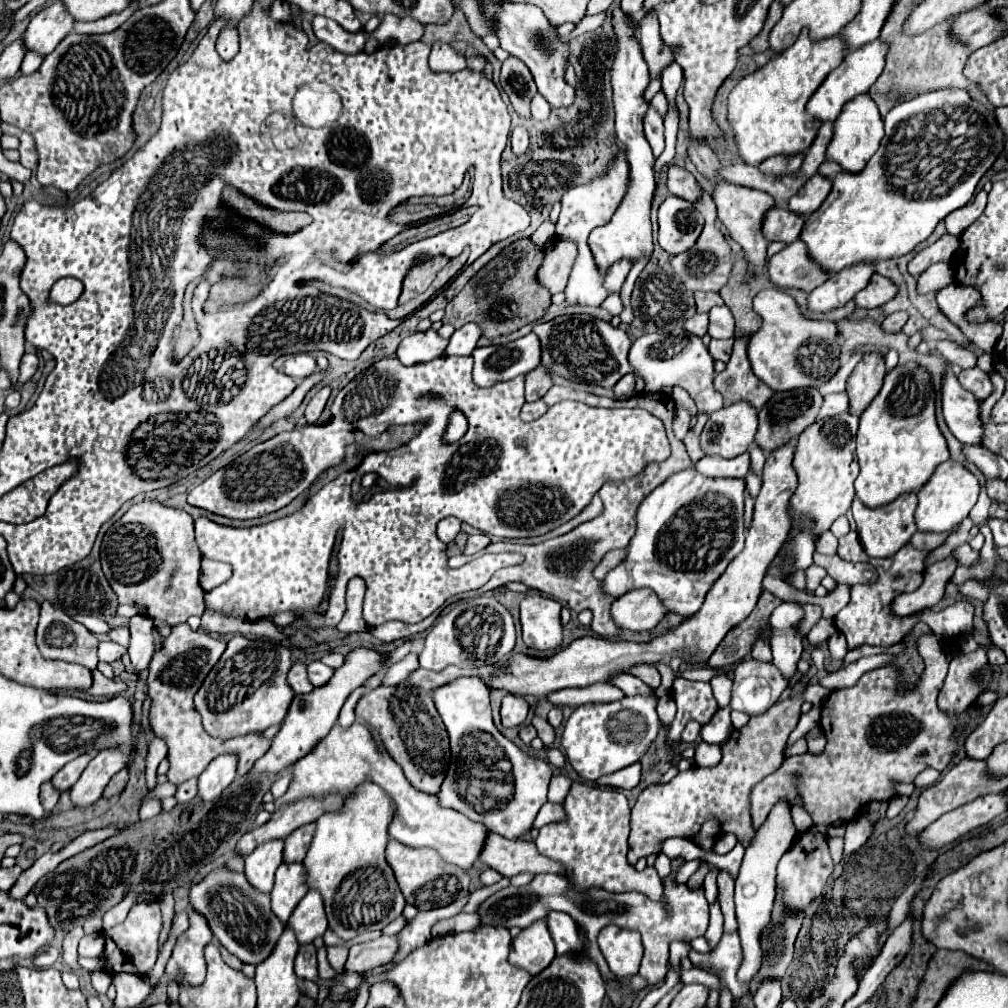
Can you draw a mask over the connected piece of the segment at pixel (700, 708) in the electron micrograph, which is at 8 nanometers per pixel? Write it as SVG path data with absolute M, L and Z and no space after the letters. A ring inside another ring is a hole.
M675 679L673 691L675 691L673 699L677 703L677 715L667 735L667 743L665 743L667 749L671 749L675 743L681 743L681 733L689 721L697 721L699 725L705 725L717 711L717 701L711 693L709 683Z

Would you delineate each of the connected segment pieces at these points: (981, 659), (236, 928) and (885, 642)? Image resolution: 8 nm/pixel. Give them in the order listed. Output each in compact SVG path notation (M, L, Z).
M979 647L960 658L953 658L950 662L944 686L941 689L937 705L945 711L951 719L955 719L972 700L981 692L981 683L977 672L988 665L986 651Z
M227 869L213 871L201 883L191 887L189 903L195 911L207 917L209 927L219 943L243 963L263 961L273 951L279 935L283 933L283 923L269 907L269 895L253 889L243 873L231 873Z
M905 545L893 559L873 559L873 567L879 573L879 581L871 585L853 585L851 587L851 601L835 615L837 629L847 637L849 649L859 645L877 645L877 647L891 647L897 645L919 621L929 621L931 609L919 611L917 615L909 617L893 617L891 603L901 593L911 593L913 589L921 587L923 581L923 565L925 551L917 551L911 545Z

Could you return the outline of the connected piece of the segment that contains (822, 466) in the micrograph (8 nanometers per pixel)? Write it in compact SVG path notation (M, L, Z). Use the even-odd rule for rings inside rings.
M841 413L823 421L813 423L799 435L799 443L793 457L793 469L797 471L799 485L789 501L791 527L801 527L801 531L811 531L815 539L829 531L831 523L851 509L855 499L855 479L859 475L859 465L855 457L855 435L859 417L851 413Z

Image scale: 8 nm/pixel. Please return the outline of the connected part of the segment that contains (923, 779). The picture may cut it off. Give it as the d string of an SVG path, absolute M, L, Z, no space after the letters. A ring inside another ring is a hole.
M927 767L927 769L923 769L923 771L915 777L915 785L923 789L923 787L927 787L929 783L935 783L935 781L939 779L939 775L941 775L941 773L937 773L933 767Z

